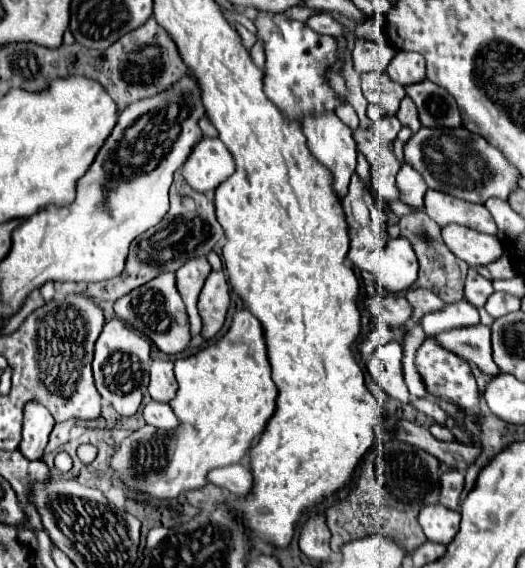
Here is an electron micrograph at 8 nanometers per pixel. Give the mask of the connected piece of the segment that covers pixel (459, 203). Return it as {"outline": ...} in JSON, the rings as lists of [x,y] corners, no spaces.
{"outline":[[[428,190],[424,198],[426,214],[438,222],[440,226],[460,224],[484,234],[496,234],[496,224],[482,204],[470,204],[466,200],[454,198],[450,194],[442,194],[438,190]]]}

